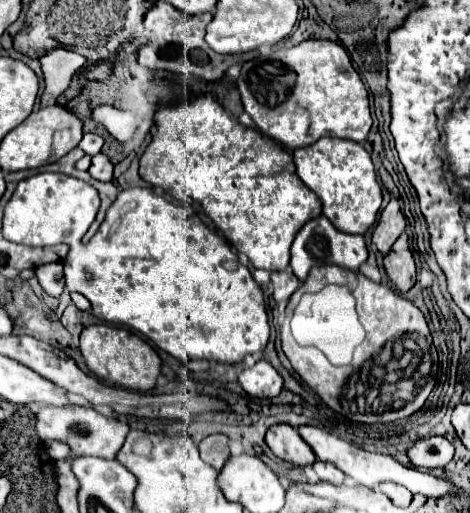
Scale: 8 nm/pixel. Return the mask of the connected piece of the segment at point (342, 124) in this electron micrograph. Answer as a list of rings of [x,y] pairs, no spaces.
[[[308,39],[290,49],[270,51],[270,57],[258,55],[246,61],[238,77],[238,91],[242,97],[244,111],[252,117],[258,129],[264,135],[272,137],[274,141],[280,141],[288,149],[298,149],[302,145],[316,143],[320,137],[326,137],[326,135],[352,139],[360,143],[368,137],[368,131],[372,127],[368,91],[360,75],[354,71],[348,53],[338,43],[332,43],[332,41]]]

